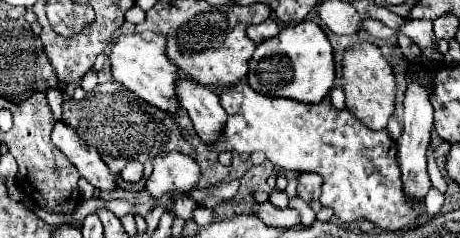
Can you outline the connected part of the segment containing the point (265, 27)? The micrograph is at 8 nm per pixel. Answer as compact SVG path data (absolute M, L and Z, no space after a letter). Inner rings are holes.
M267 19L267 21L259 23L259 25L249 25L247 27L247 37L251 41L255 41L255 43L261 43L265 39L271 39L277 33L279 33L279 25L273 19Z

